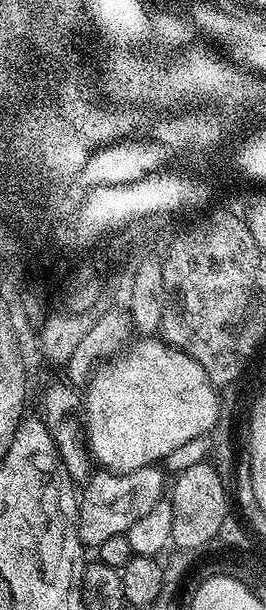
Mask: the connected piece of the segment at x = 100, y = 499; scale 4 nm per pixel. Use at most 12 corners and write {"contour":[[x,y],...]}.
{"contour":[[159,464],[96,471],[78,501],[85,546],[127,533],[166,493]]}

